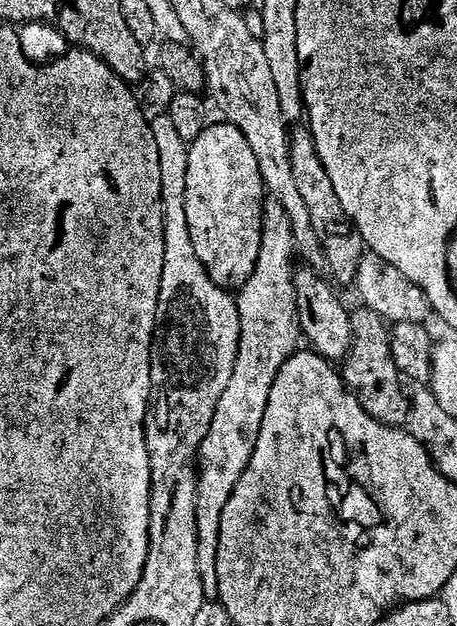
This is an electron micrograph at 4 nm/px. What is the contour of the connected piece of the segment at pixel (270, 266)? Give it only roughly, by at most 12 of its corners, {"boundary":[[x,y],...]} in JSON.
{"boundary":[[269,193],[235,295],[230,384],[200,445],[198,572],[218,595],[222,508],[301,337],[290,211]]}

